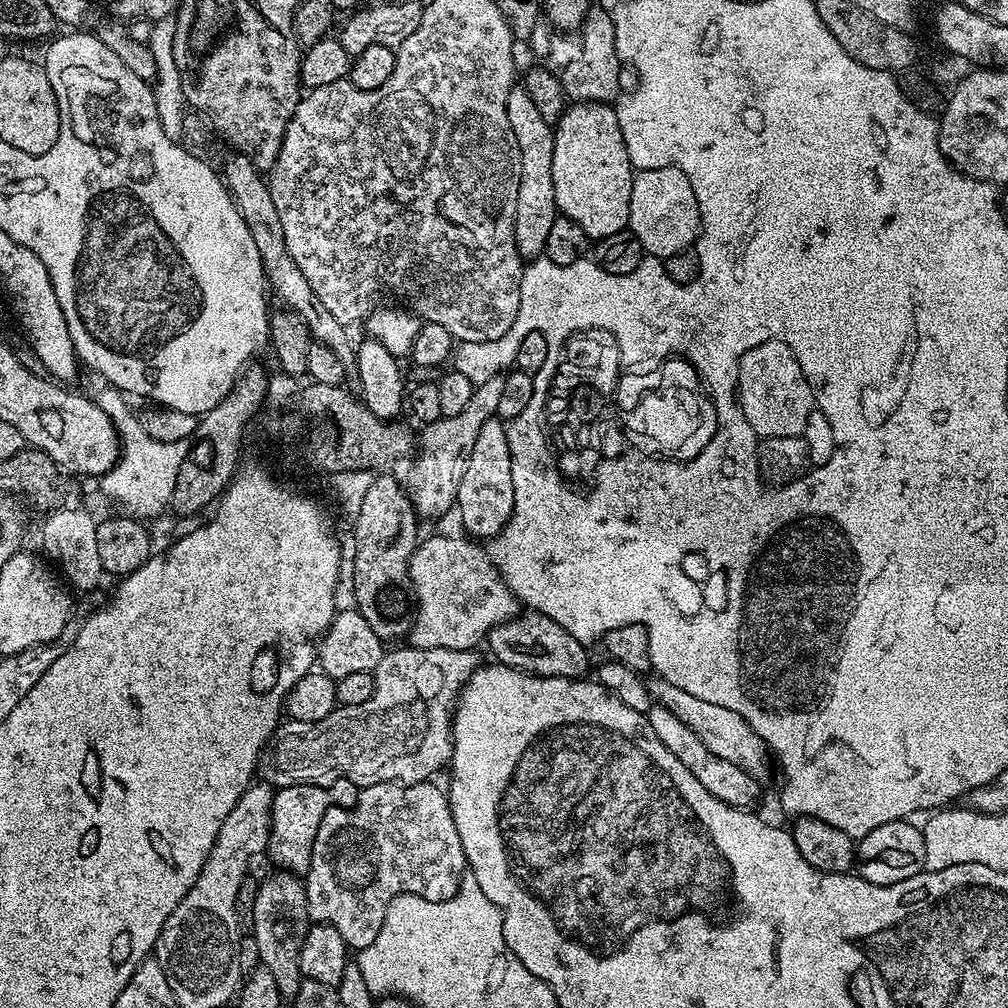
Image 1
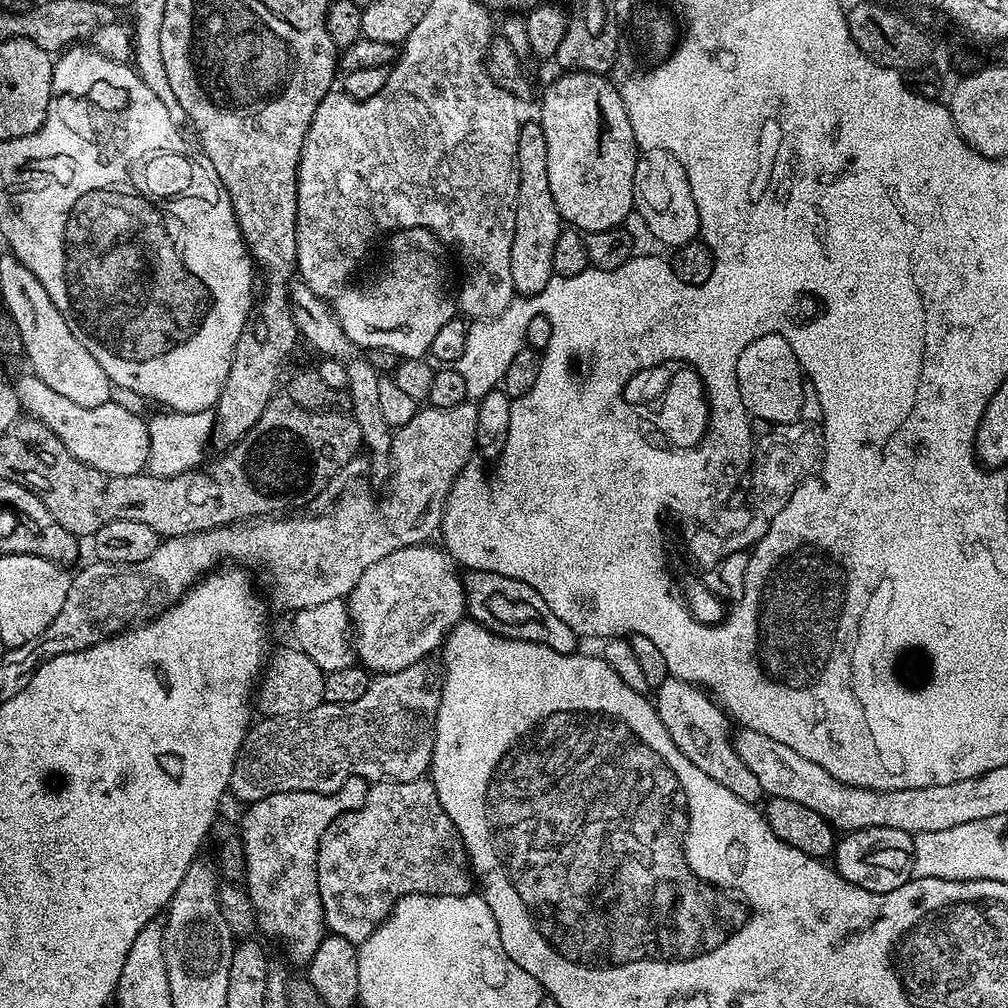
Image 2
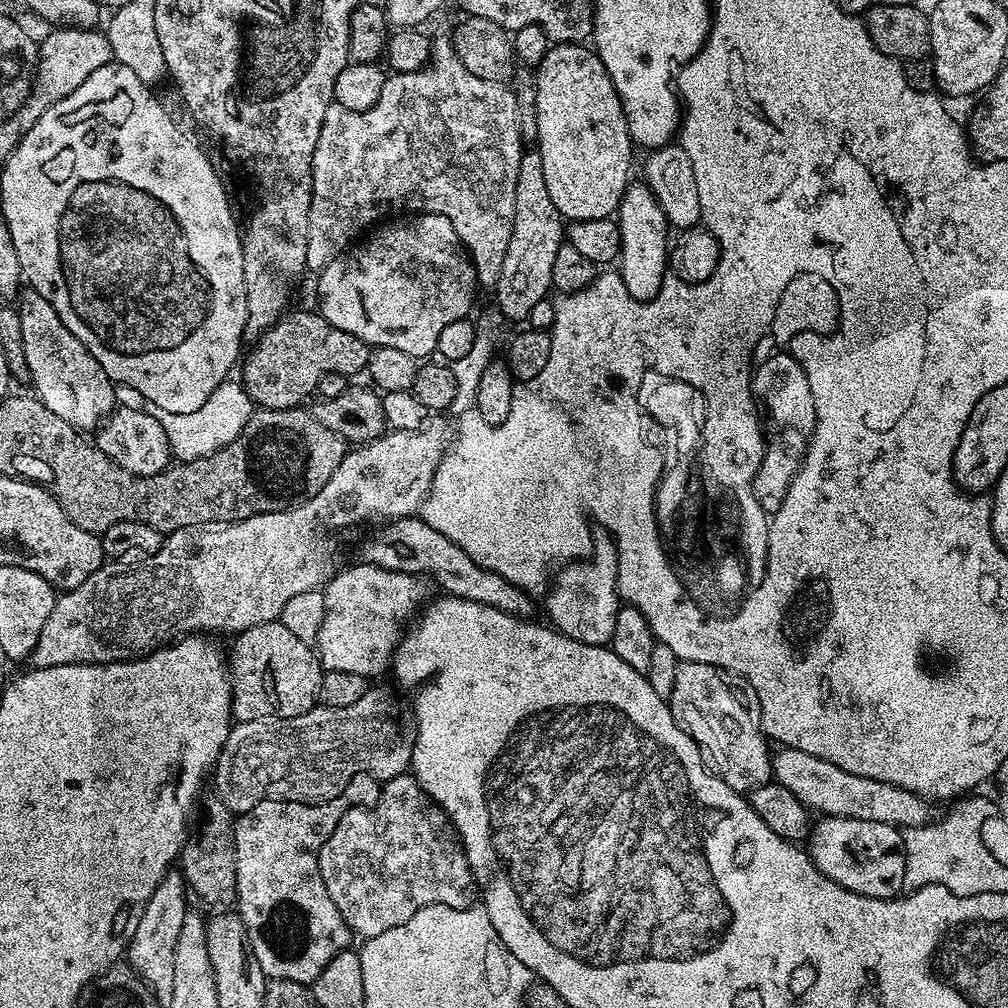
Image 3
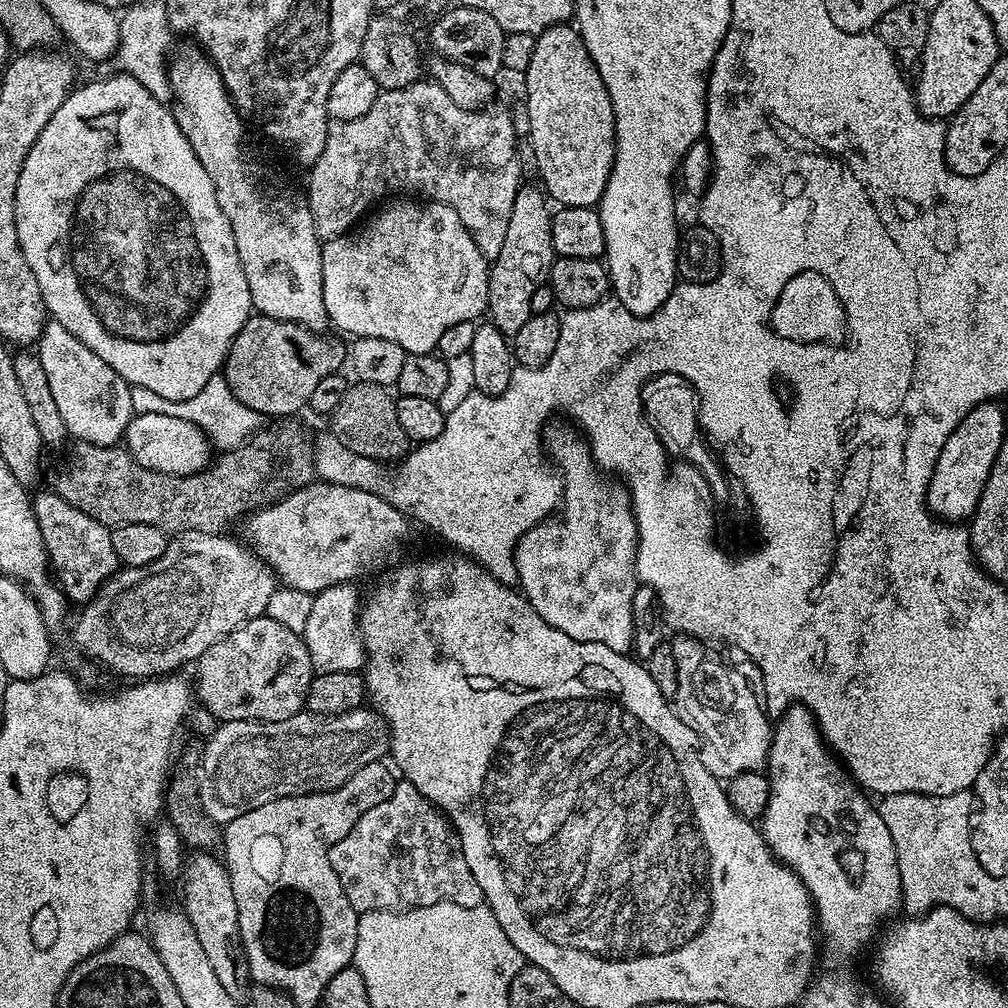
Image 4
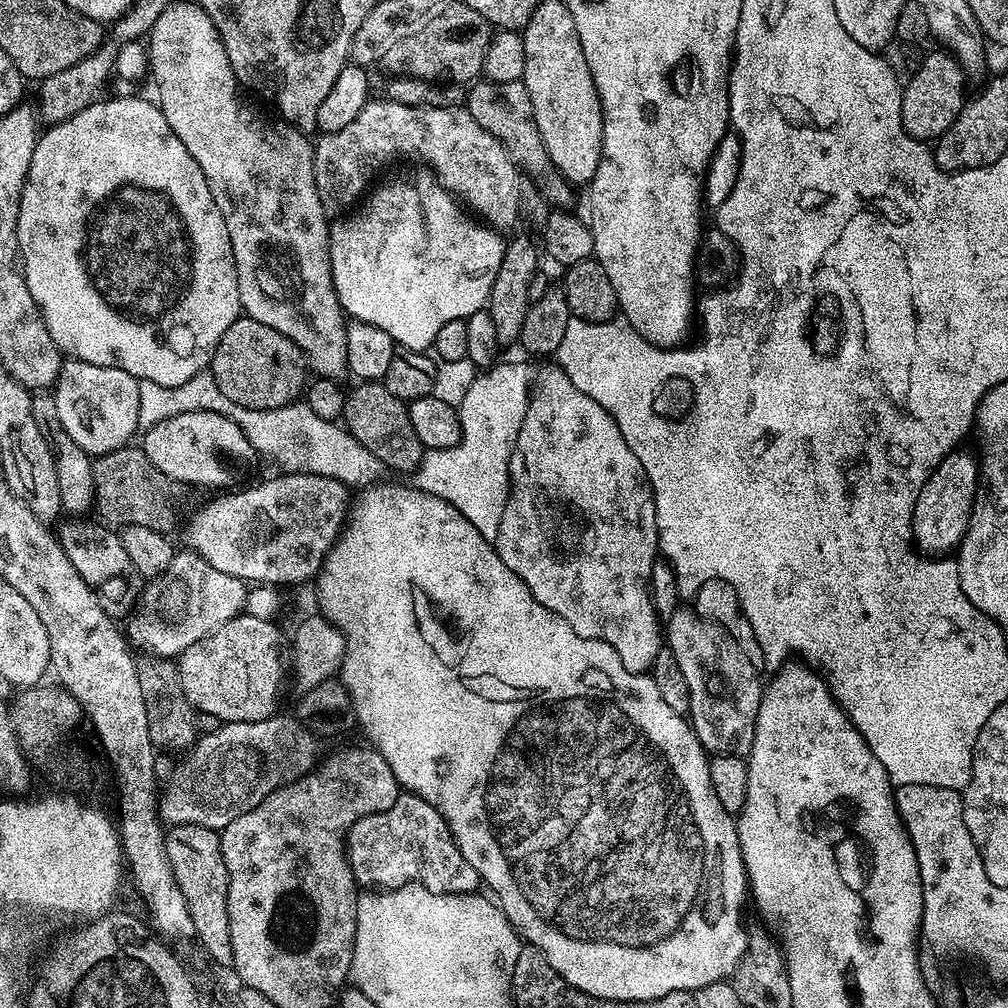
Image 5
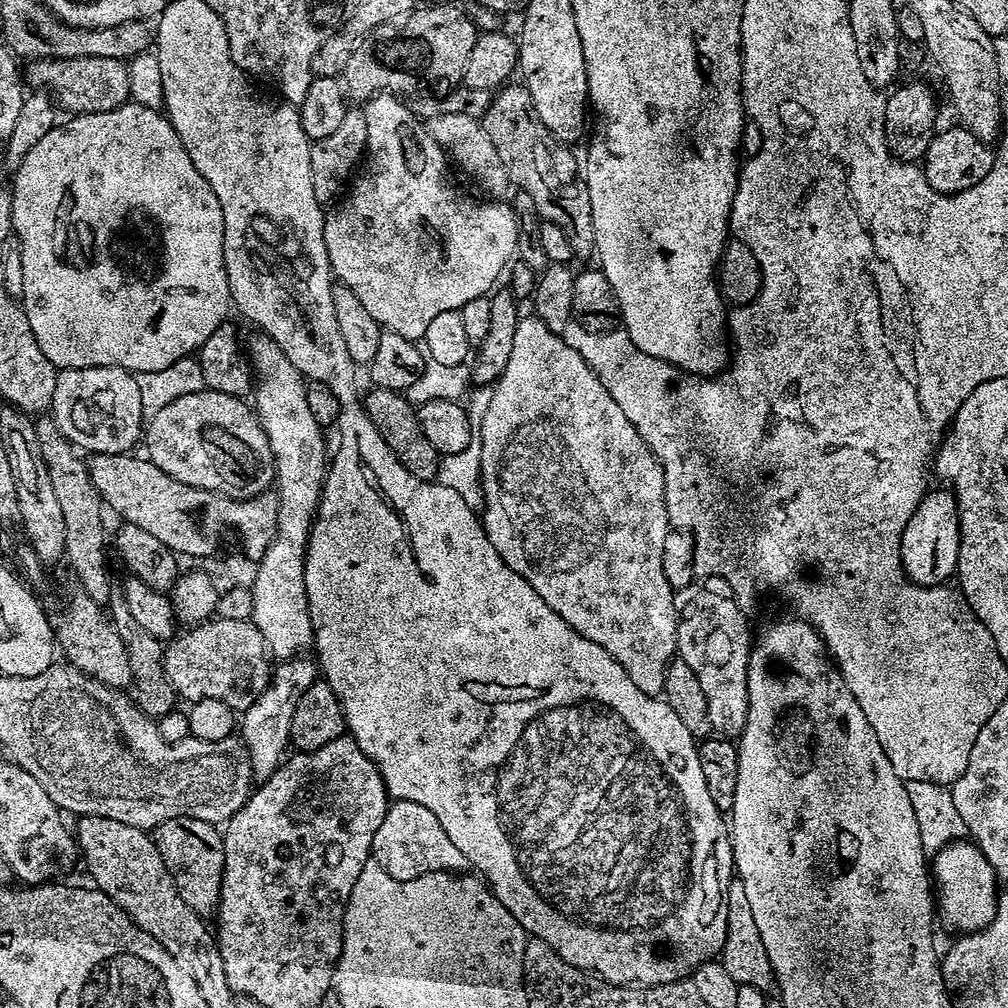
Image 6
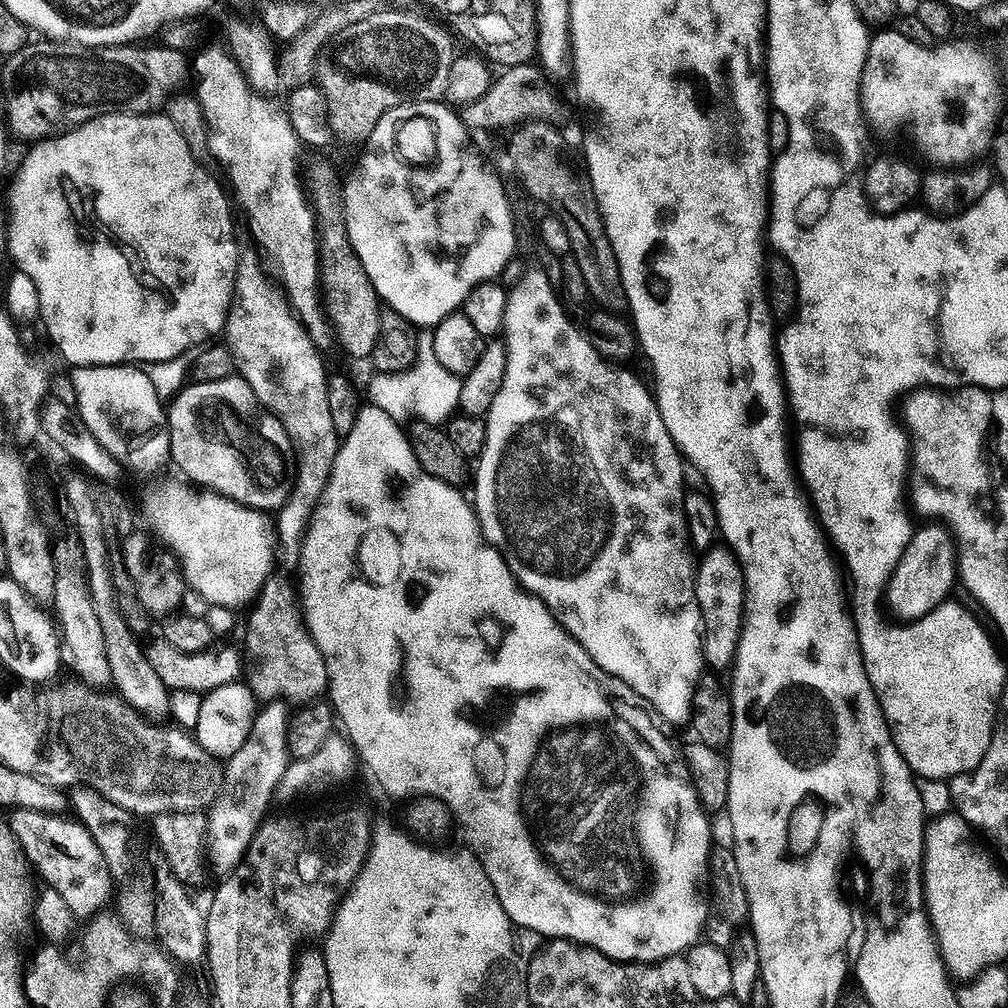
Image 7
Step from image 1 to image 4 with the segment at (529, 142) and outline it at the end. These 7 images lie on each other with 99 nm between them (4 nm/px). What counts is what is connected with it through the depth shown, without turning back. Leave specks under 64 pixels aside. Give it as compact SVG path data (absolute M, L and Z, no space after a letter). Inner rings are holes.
M528 182L521 183L514 198L514 210L510 214L510 226L506 226L506 239L496 260L491 261L488 270L487 315L498 330L514 338L522 326L532 317L531 299L534 292L546 284L552 274L552 262L557 259L552 249L550 228L553 209L543 187L536 188Z

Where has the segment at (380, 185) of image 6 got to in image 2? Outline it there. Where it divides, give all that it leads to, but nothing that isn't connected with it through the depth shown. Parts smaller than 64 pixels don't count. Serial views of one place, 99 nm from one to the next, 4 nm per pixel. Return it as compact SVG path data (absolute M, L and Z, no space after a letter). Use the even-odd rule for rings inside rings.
M425 228L403 229L388 242L388 269L381 274L380 281L365 288L345 287L334 300L336 318L346 338L357 349L381 347L392 350L399 358L424 358L438 329L446 326L458 312L455 299L444 300L444 283L448 276L440 261L442 244Z

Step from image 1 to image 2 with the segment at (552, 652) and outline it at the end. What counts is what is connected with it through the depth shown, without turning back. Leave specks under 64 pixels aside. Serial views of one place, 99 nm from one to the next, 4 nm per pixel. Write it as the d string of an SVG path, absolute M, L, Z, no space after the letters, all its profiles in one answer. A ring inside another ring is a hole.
M493 572L463 573L464 603L466 612L476 623L490 628L496 636L504 636L507 640L521 640L522 642L534 642L542 646L550 646L550 650L559 652L576 652L578 637L576 631L550 606L534 586L526 586L526 582L518 582L518 578L506 578L506 574L494 574Z

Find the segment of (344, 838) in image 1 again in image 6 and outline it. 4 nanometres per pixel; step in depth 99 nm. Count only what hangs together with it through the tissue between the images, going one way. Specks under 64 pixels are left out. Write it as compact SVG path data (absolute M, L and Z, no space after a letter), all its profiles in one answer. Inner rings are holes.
M405 800L389 803L386 818L382 818L382 826L378 826L378 834L372 836L370 856L375 864L382 866L386 874L396 880L416 880L433 872L456 874L466 864L462 850L446 838L446 830L442 830L438 818L434 818L426 806Z

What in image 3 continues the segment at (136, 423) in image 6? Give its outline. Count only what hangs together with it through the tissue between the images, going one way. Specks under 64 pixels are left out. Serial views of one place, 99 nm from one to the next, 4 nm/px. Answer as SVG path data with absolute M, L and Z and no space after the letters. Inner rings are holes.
M28 290L19 300L18 311L22 322L24 353L28 362L30 384L36 387L35 395L54 414L58 414L58 418L70 422L78 430L88 430L84 428L92 427L95 429L107 420L117 407L117 389L114 382L88 352L88 347L78 342L78 338L74 338L70 330L66 330L54 306L50 306L50 302L42 298L42 294Z

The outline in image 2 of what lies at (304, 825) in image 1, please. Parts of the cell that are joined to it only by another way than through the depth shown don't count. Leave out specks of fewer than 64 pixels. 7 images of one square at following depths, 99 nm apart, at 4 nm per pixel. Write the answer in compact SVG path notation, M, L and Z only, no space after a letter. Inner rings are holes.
M351 776L333 792L270 794L247 805L243 809L244 817L238 820L240 840L244 844L244 878L256 911L256 927L261 937L269 936L280 944L288 955L289 965L308 965L326 935L316 873L322 834L326 834L326 826L341 812L362 807L369 787L369 781L361 776Z

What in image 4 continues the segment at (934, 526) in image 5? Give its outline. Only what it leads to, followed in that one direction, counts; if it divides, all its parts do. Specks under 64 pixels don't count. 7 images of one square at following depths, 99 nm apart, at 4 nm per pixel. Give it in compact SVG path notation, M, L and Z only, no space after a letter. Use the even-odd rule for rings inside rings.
M996 402L979 404L962 418L962 422L958 422L954 434L946 438L946 446L942 446L942 454L938 456L928 483L928 510L933 516L945 522L964 522L976 512L1006 439L1004 412L998 405Z

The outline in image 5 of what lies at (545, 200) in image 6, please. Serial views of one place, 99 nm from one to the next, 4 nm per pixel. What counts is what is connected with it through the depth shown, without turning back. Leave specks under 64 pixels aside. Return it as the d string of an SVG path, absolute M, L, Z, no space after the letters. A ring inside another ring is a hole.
M484 78L473 83L467 89L466 110L498 142L504 144L508 157L516 164L523 175L528 176L537 184L538 190L548 200L549 205L564 210L572 200L573 185L565 180L554 162L550 162L550 154L546 154L546 146L542 142L542 134L538 134L538 126L534 122L534 110L530 106L530 94L526 90L523 80L514 82L494 82Z

